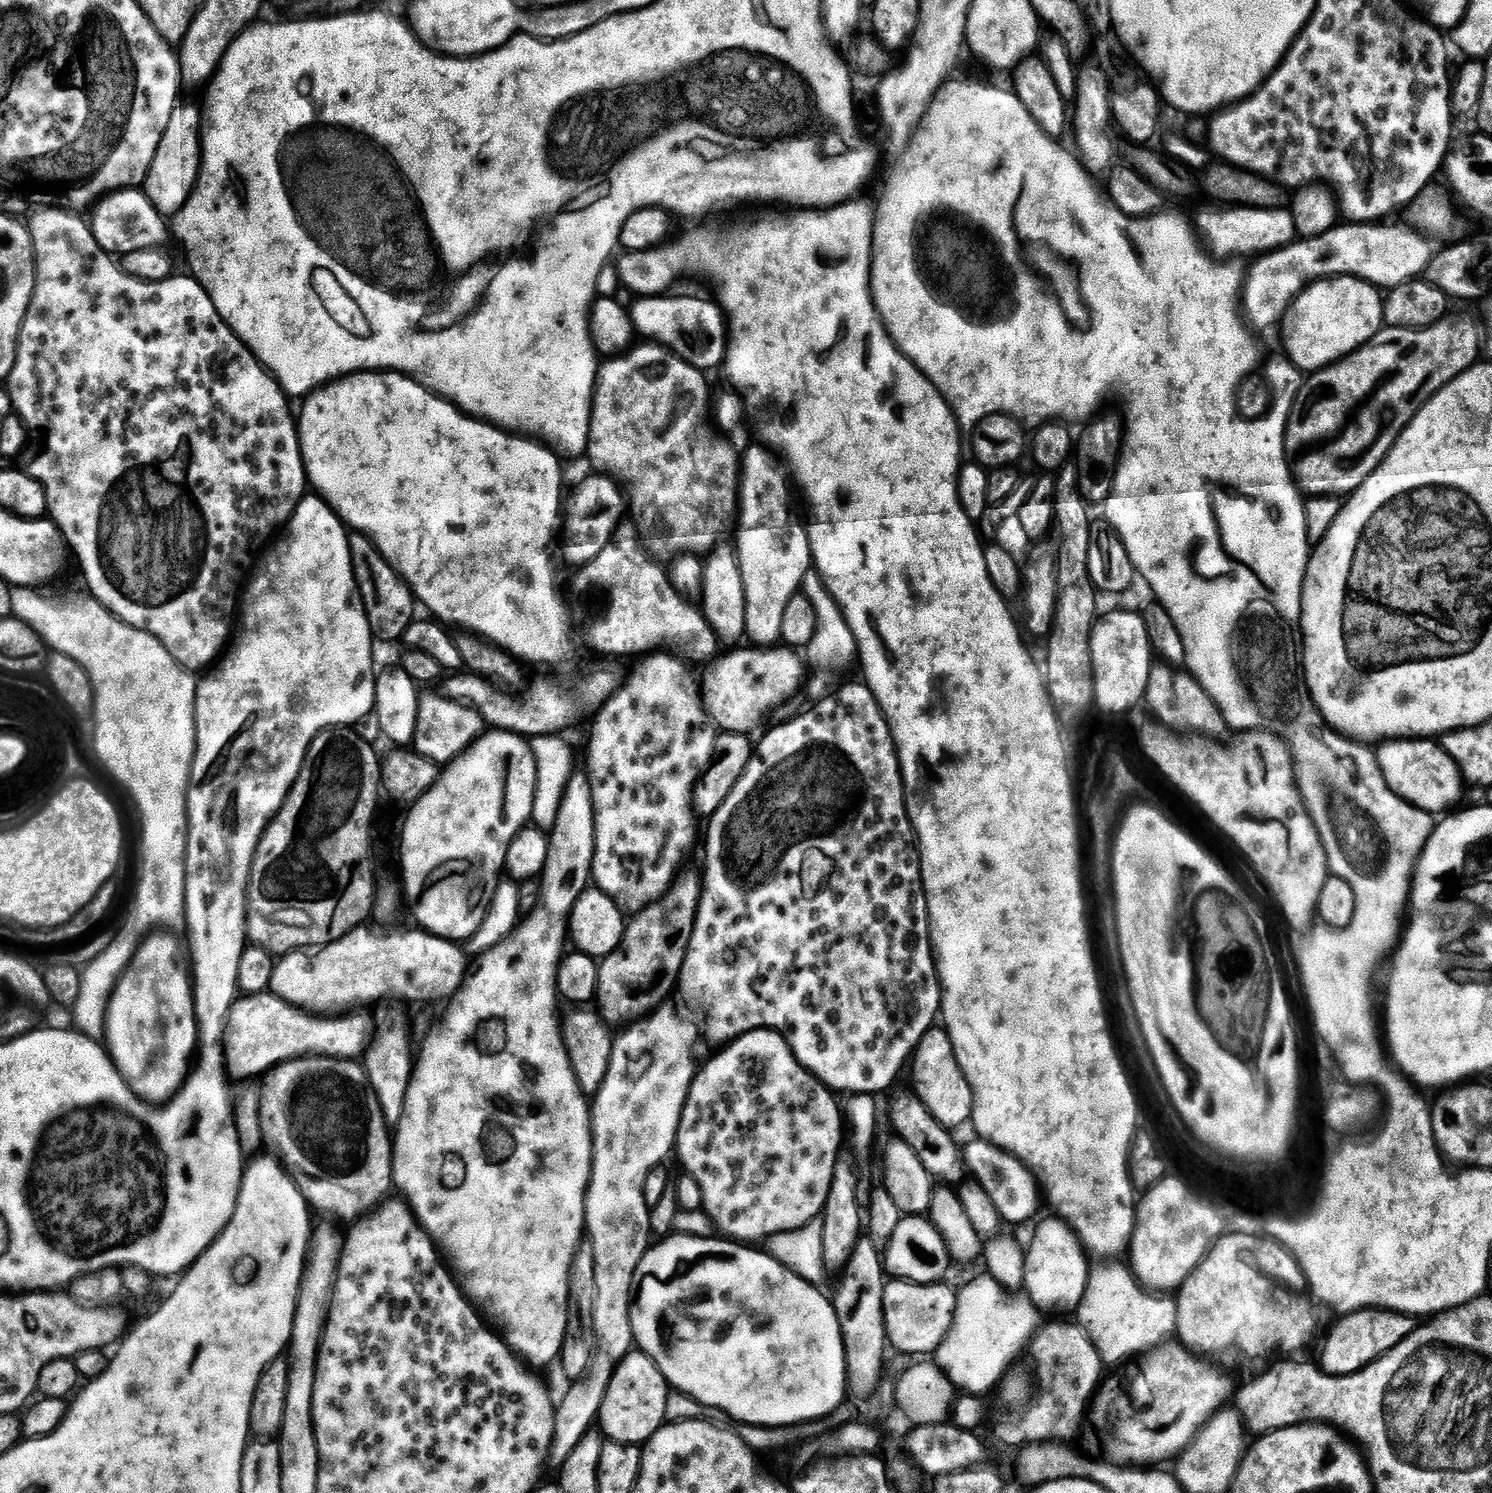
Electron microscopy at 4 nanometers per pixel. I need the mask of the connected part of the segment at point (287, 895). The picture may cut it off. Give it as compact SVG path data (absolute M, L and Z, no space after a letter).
M351 727L327 728L324 732L316 735L294 786L288 791L284 805L272 817L268 828L264 831L263 838L260 839L259 846L256 847L248 879L248 938L255 947L264 948L273 954L315 950L350 934L355 928L361 927L367 921L364 919L369 919L373 915L378 881L376 882L376 868L372 865L372 819L376 816L376 799L380 794L382 796L381 765L381 757L376 757L375 750Z

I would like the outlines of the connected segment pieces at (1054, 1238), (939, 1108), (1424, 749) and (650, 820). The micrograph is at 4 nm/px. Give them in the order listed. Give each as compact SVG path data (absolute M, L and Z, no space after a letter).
M1059 1218L1051 1219L1042 1221L1037 1226L1032 1241L1026 1244L1022 1288L1037 1308L1045 1313L1069 1312L1072 1314L1076 1312L1082 1302L1083 1294L1086 1293L1090 1260L1084 1245L1080 1243L1080 1239L1070 1225Z
M933 1026L929 1032L922 1038L922 1042L918 1042L915 1052L912 1053L910 1061L910 1072L912 1068L912 1084L914 1094L926 1106L926 1110L930 1110L930 1114L934 1116L937 1122L943 1128L949 1130L957 1130L963 1124L967 1125L972 1119L972 1091L970 1090L970 1082L966 1082L966 1074L962 1074L962 1070L958 1066L958 1060L954 1054L954 1046L950 1042L948 1032L942 1026Z
M1435 739L1390 740L1381 743L1375 753L1385 782L1408 804L1431 814L1457 807L1455 804L1466 789L1466 781L1459 766Z
M648 654L645 655L637 664L640 665L636 668L636 676L629 675L627 679L625 679L624 683L620 685L618 691L606 701L604 707L595 713L594 719L596 719L596 721L592 724L592 737L588 740L588 772L586 772L586 779L589 784L589 790L592 794L593 814L596 817L596 841L594 842L594 854L592 855L592 880L594 881L595 887L601 888L601 890L604 891L605 894L609 896L621 910L628 914L641 912L642 909L646 906L650 906L654 903L654 901L661 900L661 898L668 893L668 889L672 887L674 881L677 879L678 873L676 873L676 871L683 866L684 859L687 858L688 851L691 850L692 843L696 840L696 823L698 823L698 817L692 807L692 791L696 789L696 783L700 781L700 775L702 775L712 764L712 755L714 754L714 746L716 745L716 738L718 735L717 729L714 727L712 721L708 719L708 713L704 710L702 696L698 691L697 677L696 680L692 677L691 670L687 668L689 665L685 663L683 659L677 658L672 654Z

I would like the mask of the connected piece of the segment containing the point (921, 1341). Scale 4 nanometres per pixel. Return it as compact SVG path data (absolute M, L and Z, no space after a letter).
M889 1279L884 1285L884 1329L889 1345L912 1358L928 1358L937 1353L950 1334L954 1322L957 1289L951 1283L915 1284Z

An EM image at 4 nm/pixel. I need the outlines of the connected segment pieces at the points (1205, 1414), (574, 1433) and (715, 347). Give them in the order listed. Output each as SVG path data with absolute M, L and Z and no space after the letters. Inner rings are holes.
M1165 1342L1157 1345L1151 1351L1146 1351L1139 1357L1140 1365L1136 1368L1136 1373L1133 1374L1132 1380L1116 1381L1105 1379L1099 1385L1098 1391L1095 1393L1094 1399L1090 1404L1090 1416L1092 1412L1092 1424L1096 1427L1096 1432L1100 1435L1100 1448L1105 1452L1107 1459L1117 1466L1160 1466L1163 1465L1163 1460L1171 1461L1173 1458L1179 1457L1180 1453L1187 1448L1188 1443L1196 1437L1197 1432L1203 1428L1206 1421L1211 1416L1215 1416L1217 1412L1225 1407L1224 1404L1233 1399L1234 1387L1232 1388L1232 1380L1224 1372L1219 1372L1212 1363L1207 1359L1201 1358L1197 1353L1187 1349L1179 1342Z
M657 1010L653 1012L651 1016L645 1016L643 1020L637 1020L636 1023L627 1025L627 1027L621 1031L624 1033L622 1033L621 1036L617 1035L615 1039L613 1039L610 1066L606 1070L606 1078L602 1082L602 1086L597 1090L590 1104L592 1109L592 1177L588 1183L588 1197L586 1198L584 1223L586 1225L587 1243L592 1243L592 1248L590 1247L590 1269L592 1268L592 1284L596 1287L596 1297L592 1300L592 1332L596 1335L596 1348L594 1347L594 1355L591 1364L588 1365L583 1375L573 1383L577 1384L565 1394L564 1401L561 1399L556 1405L556 1433L554 1434L552 1455L550 1457L551 1467L554 1466L553 1469L556 1470L563 1468L566 1458L570 1458L570 1454L574 1454L574 1446L578 1446L578 1442L582 1442L582 1438L593 1431L594 1425L600 1419L602 1398L606 1398L606 1390L610 1386L610 1378L614 1374L616 1367L628 1357L628 1353L633 1351L634 1348L634 1341L632 1338L632 1301L634 1299L636 1271L642 1262L642 1258L648 1253L650 1247L650 1239L648 1240L648 1236L651 1237L653 1235L652 1213L648 1207L646 1194L644 1193L646 1178L650 1178L650 1170L661 1167L661 1165L665 1163L664 1159L666 1159L668 1155L670 1157L673 1155L684 1103L688 1097L692 1079L696 1077L698 1071L698 1063L696 1064L695 1060L692 1058L692 1040L688 1037L687 1026L680 1021L678 1013L664 1011L665 1010Z
M661 294L658 296L647 296L647 297L639 297L635 302L636 304L633 306L631 305L630 311L629 311L629 316L632 320L632 325L633 329L637 331L637 333L640 335L640 333L644 336L645 339L657 342L661 345L663 345L668 351L672 351L675 353L676 356L682 357L684 361L687 362L687 364L695 366L695 368L699 368L699 370L706 372L709 371L708 368L716 367L719 363L720 365L725 361L725 358L727 357L727 323L726 323L726 318L724 314L722 313L722 310L720 306L717 303L714 303L713 301L706 301L702 300L700 298L694 298L692 296L672 296L673 294ZM700 318L702 318L702 322L704 325L708 326L708 342L703 343L699 338L698 338L698 330L700 328Z

